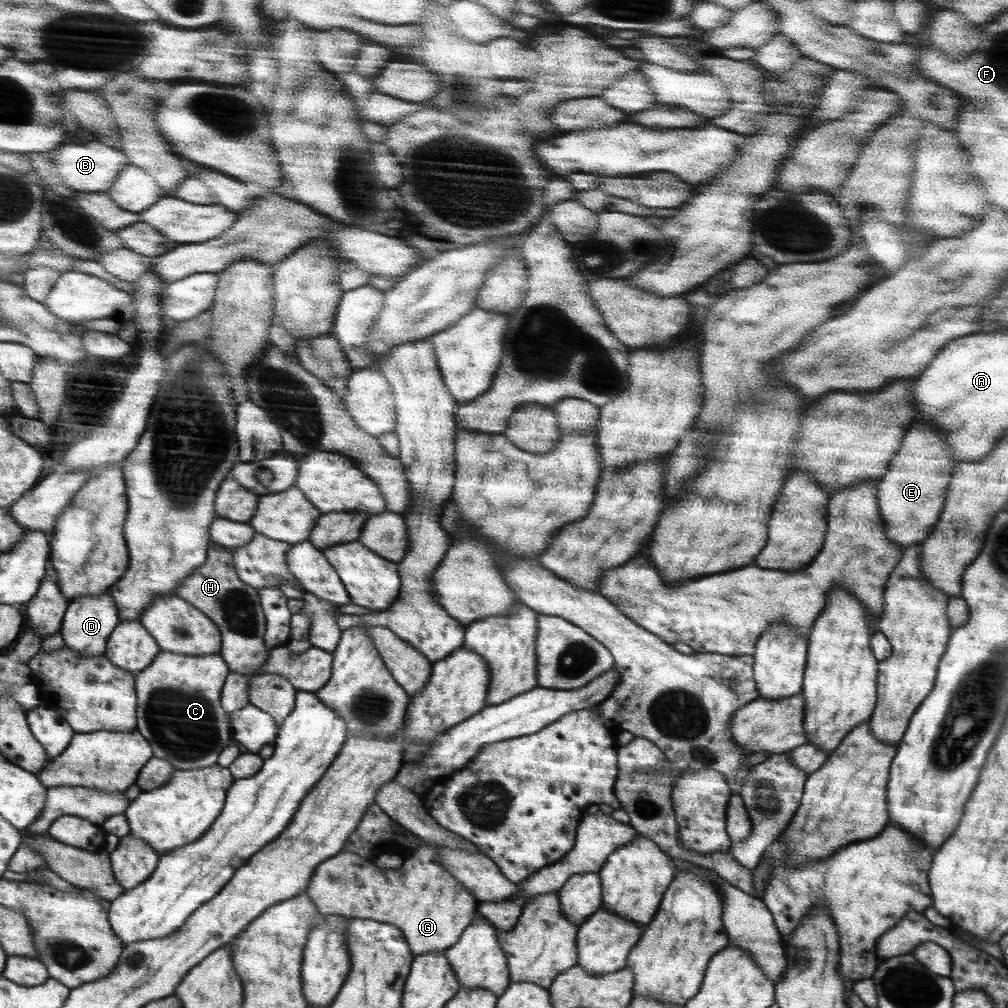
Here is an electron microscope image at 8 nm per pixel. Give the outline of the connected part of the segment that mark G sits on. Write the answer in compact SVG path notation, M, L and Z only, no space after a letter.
M424 844L406 856L400 867L390 870L384 868L382 872L376 874L374 874L374 862L358 856L357 853L340 851L317 867L306 893L322 914L372 919L396 925L403 932L410 953L415 957L428 951L444 951L457 943L465 928L472 922L472 918L476 916L474 912L479 904L470 889L467 889L462 881L459 881L441 863L438 848Z

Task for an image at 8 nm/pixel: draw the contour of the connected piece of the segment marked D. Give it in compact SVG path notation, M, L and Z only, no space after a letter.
M110 591L100 595L84 595L71 601L61 632L64 634L66 646L74 648L85 658L93 658L106 655L110 638L121 622L121 609Z

